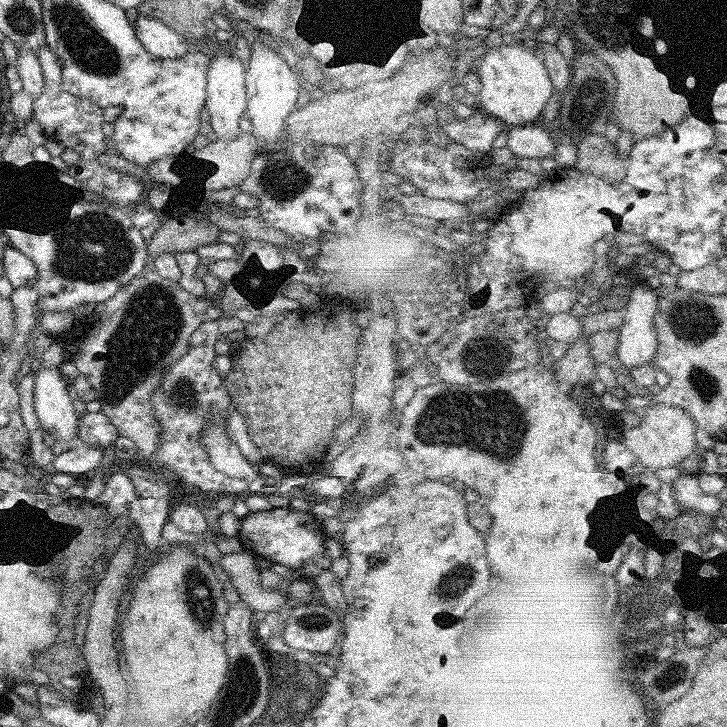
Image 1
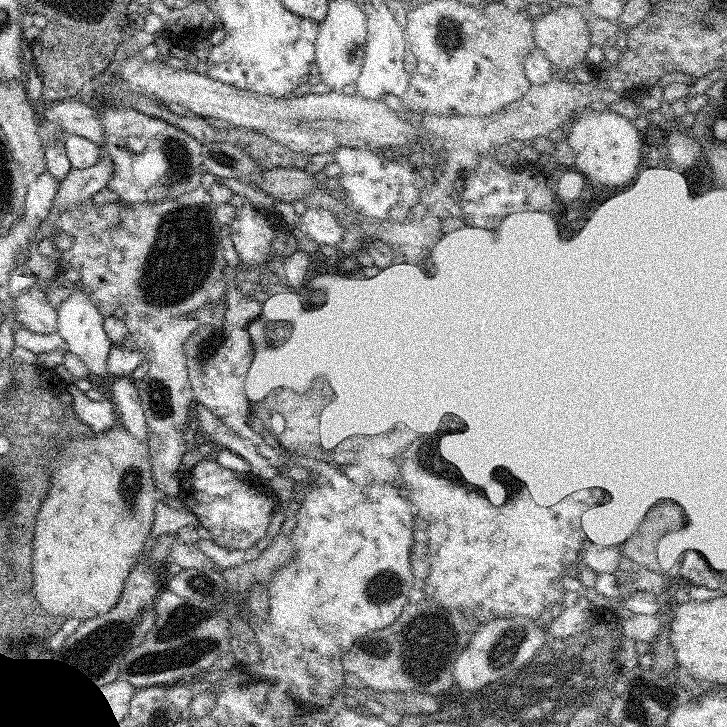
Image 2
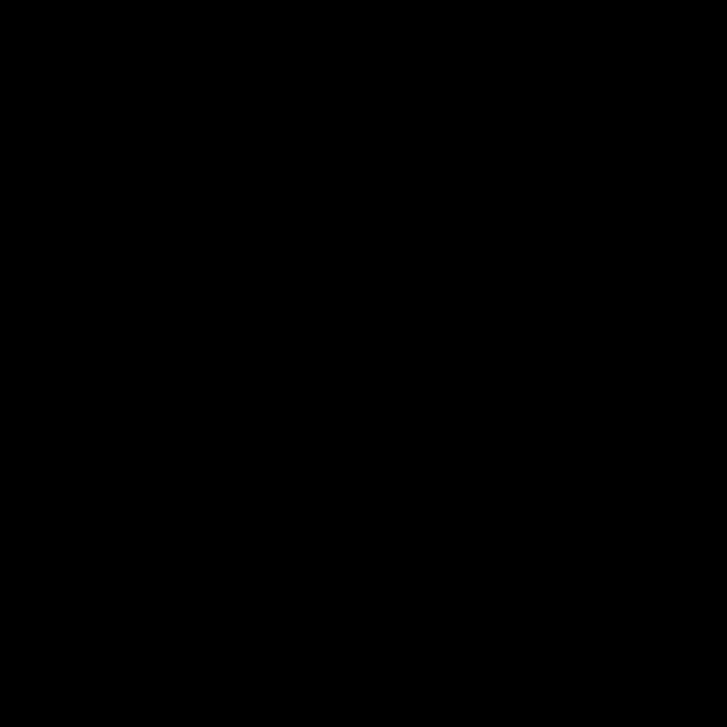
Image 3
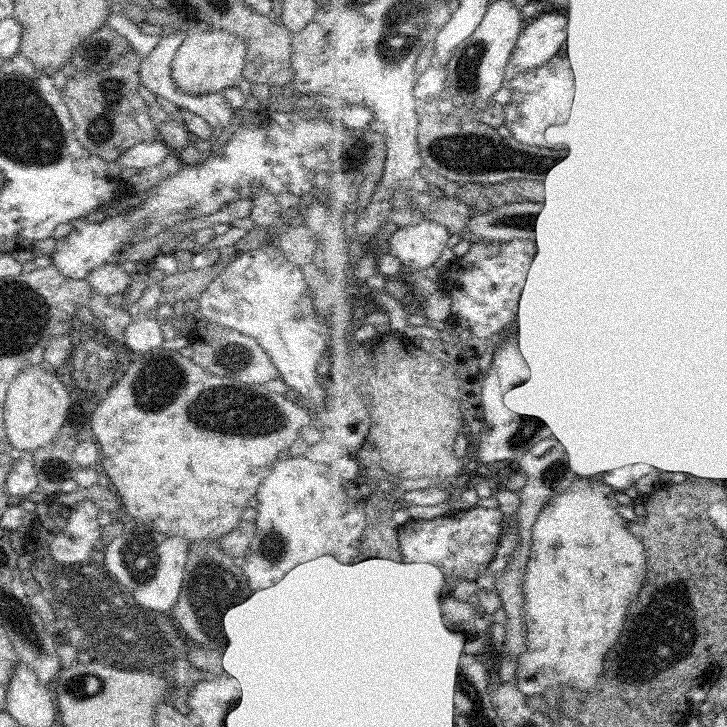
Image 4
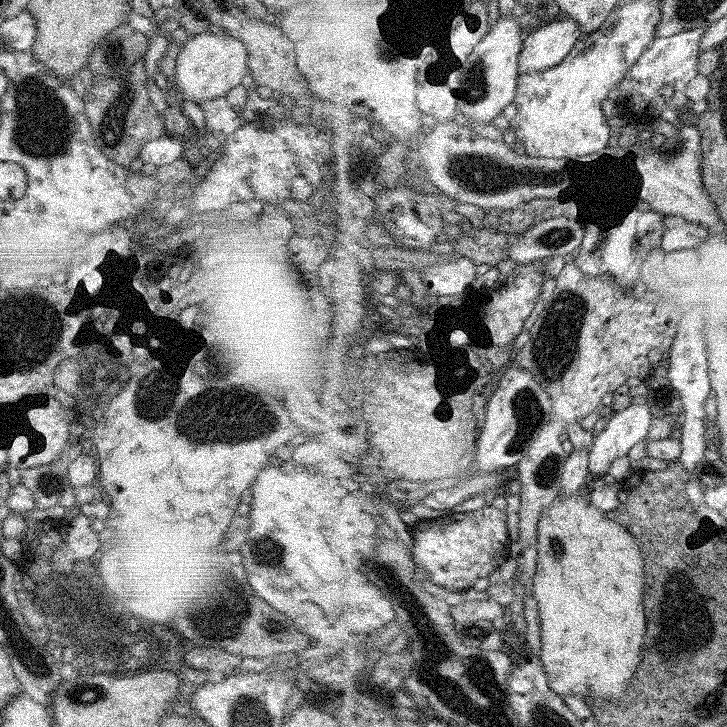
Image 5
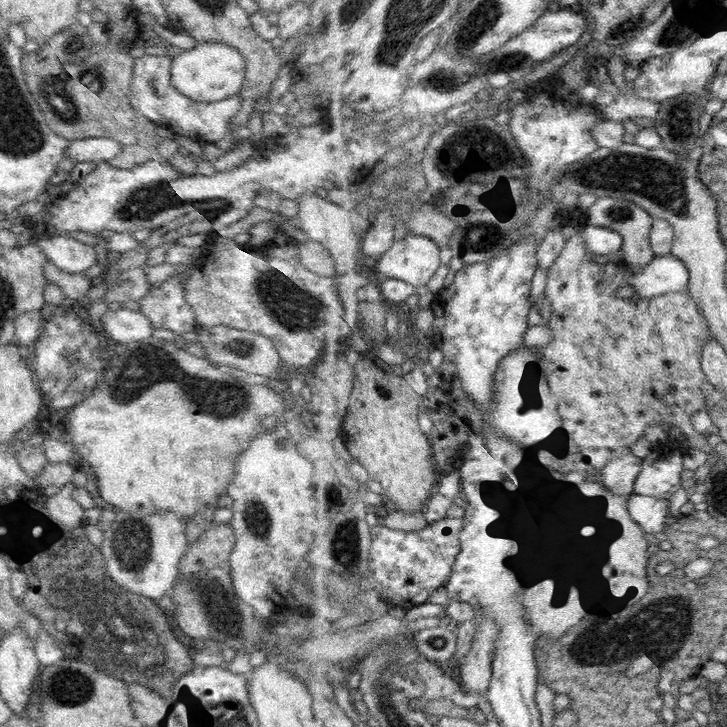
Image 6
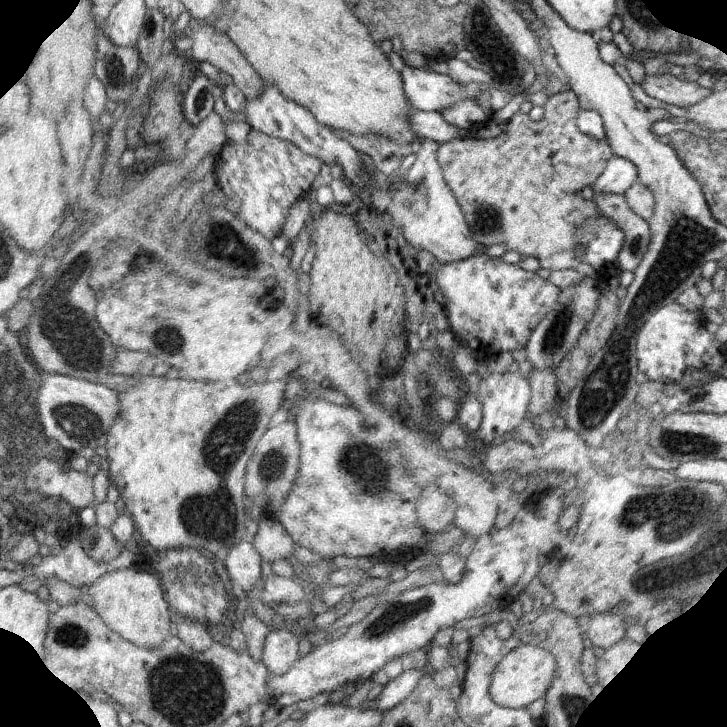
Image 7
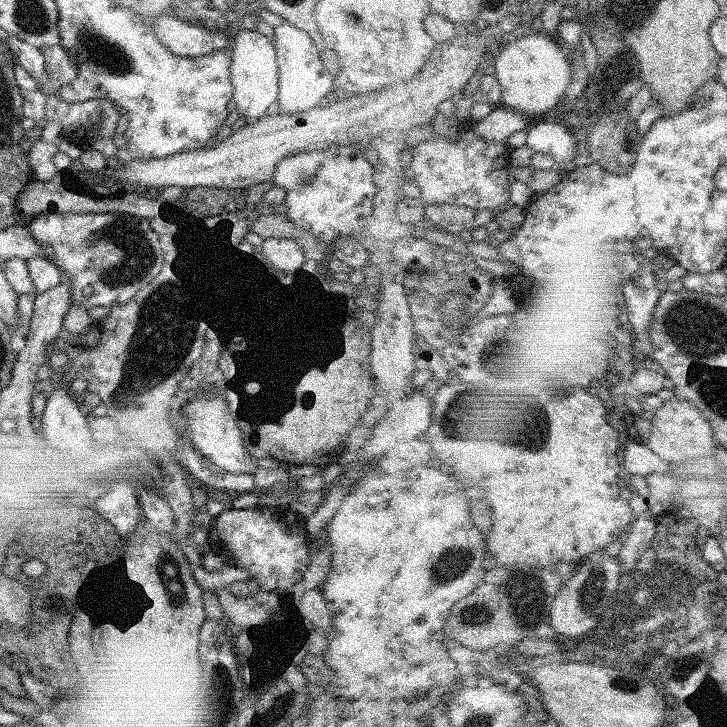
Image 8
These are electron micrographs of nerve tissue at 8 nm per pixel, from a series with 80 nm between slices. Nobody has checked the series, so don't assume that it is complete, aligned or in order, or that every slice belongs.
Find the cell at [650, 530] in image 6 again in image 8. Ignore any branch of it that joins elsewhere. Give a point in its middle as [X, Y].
[64, 425]

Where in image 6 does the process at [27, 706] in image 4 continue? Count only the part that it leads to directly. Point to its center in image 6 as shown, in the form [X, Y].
[14, 665]

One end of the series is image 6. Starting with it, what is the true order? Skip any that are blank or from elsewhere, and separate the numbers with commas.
6, 7, 4, 5, 2, 8, 1

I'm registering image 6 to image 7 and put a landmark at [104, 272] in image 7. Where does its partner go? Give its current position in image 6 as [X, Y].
[283, 622]

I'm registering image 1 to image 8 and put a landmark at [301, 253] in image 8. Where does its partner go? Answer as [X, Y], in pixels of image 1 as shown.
[288, 253]

